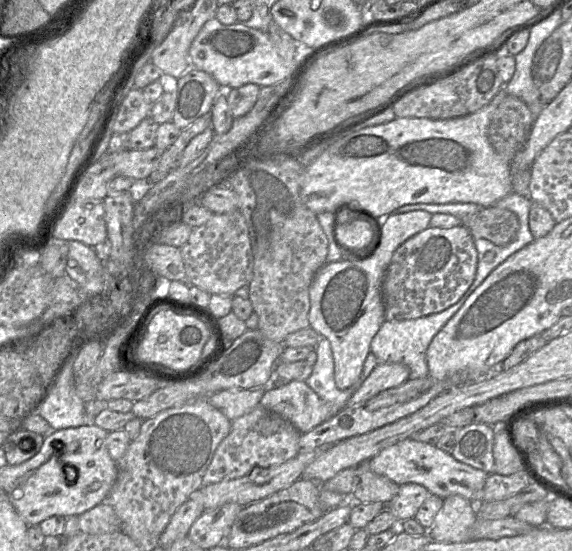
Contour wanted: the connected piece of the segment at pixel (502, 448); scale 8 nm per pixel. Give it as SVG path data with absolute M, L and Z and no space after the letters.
M507 423L500 424L495 429L493 456L496 474L509 476L523 468L521 457L515 447Z

